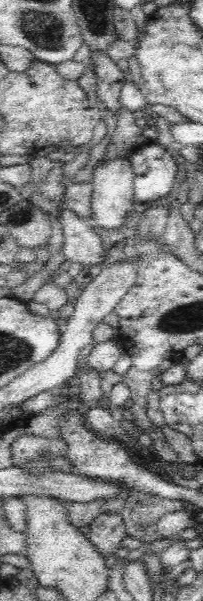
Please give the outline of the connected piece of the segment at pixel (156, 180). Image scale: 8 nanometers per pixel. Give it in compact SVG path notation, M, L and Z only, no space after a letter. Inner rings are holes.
M149 144L148 146L141 146L129 154L132 171L135 174L134 192L135 203L145 203L161 199L169 193L173 193L177 189L177 173L179 173L179 163L175 157L166 150L161 144Z

